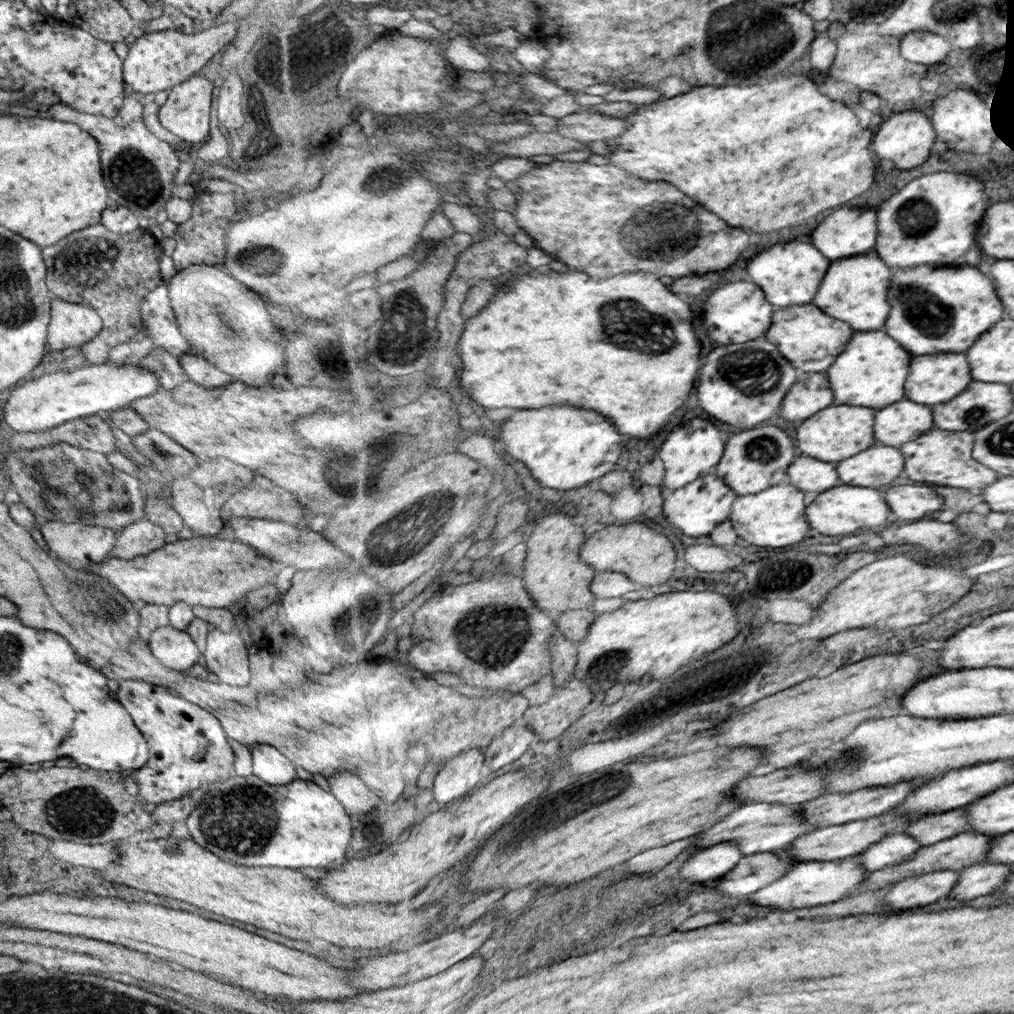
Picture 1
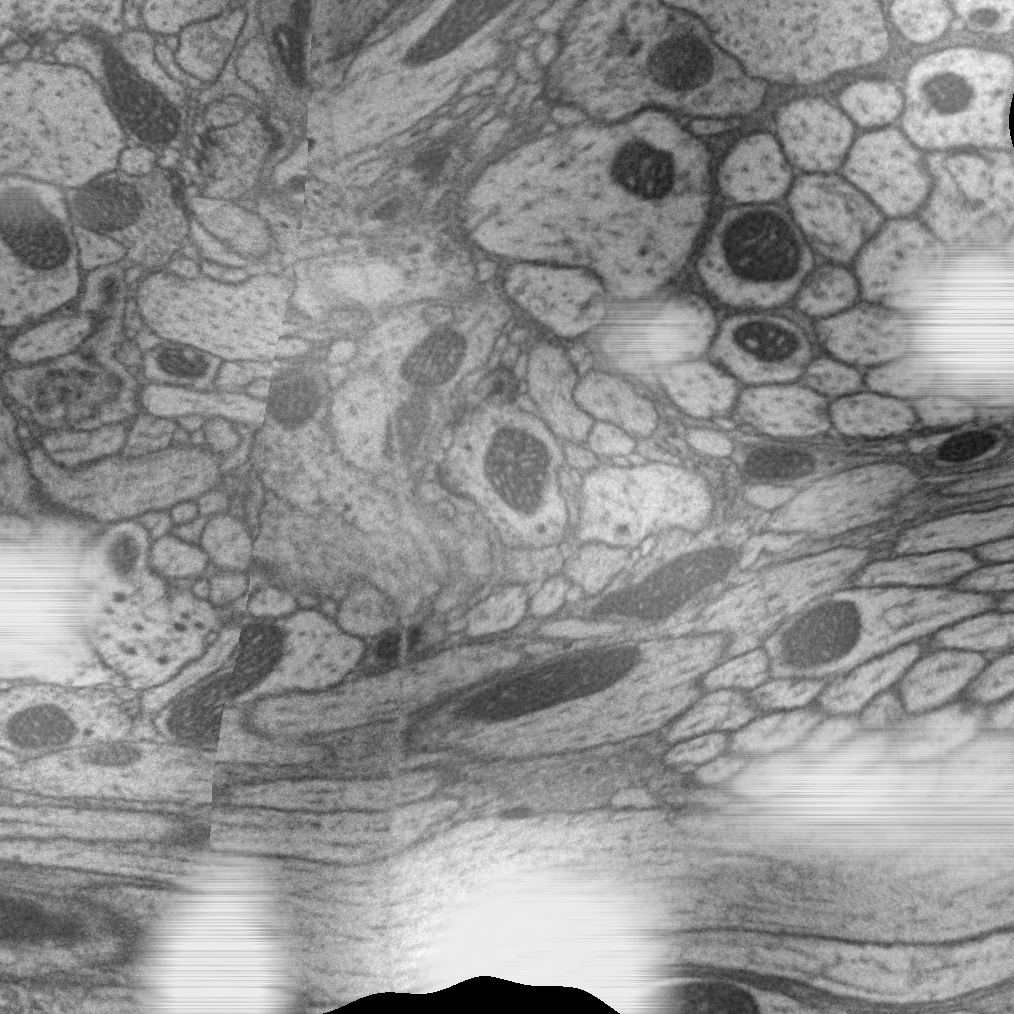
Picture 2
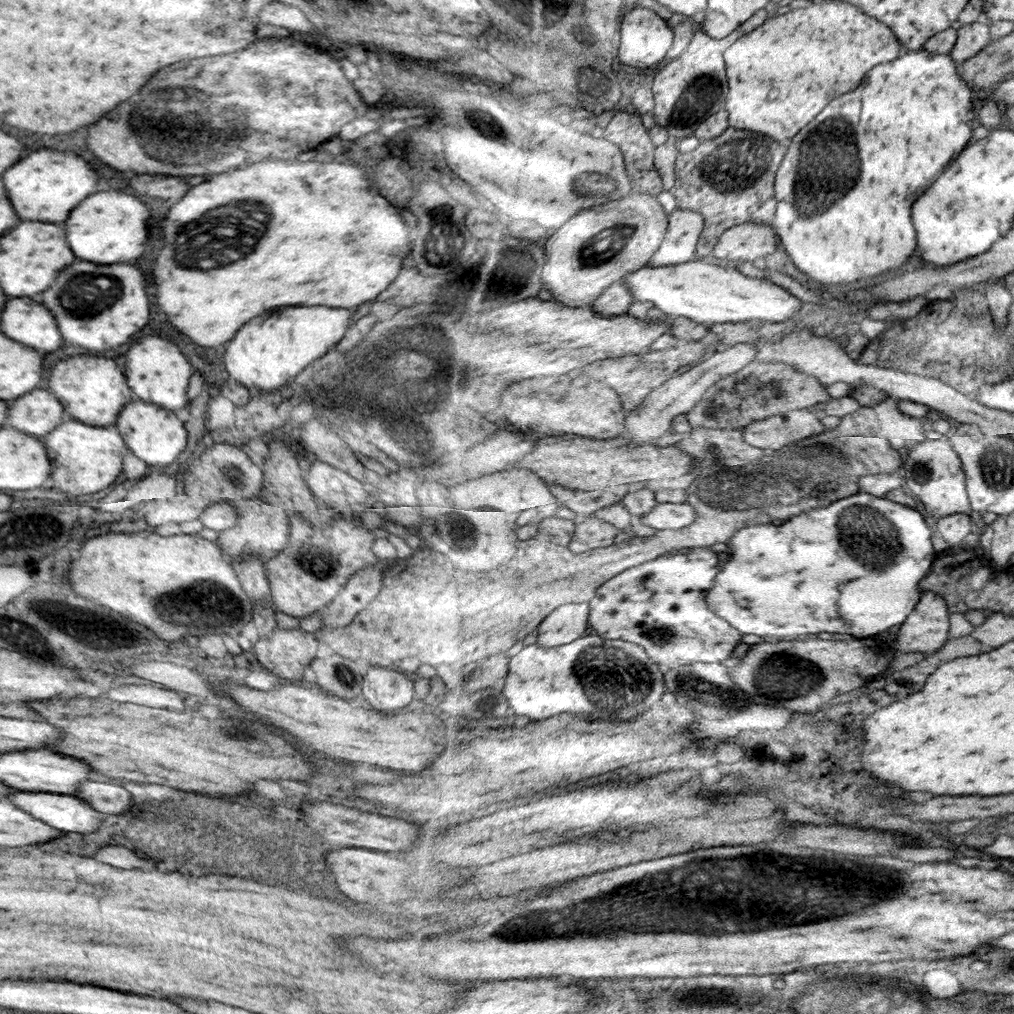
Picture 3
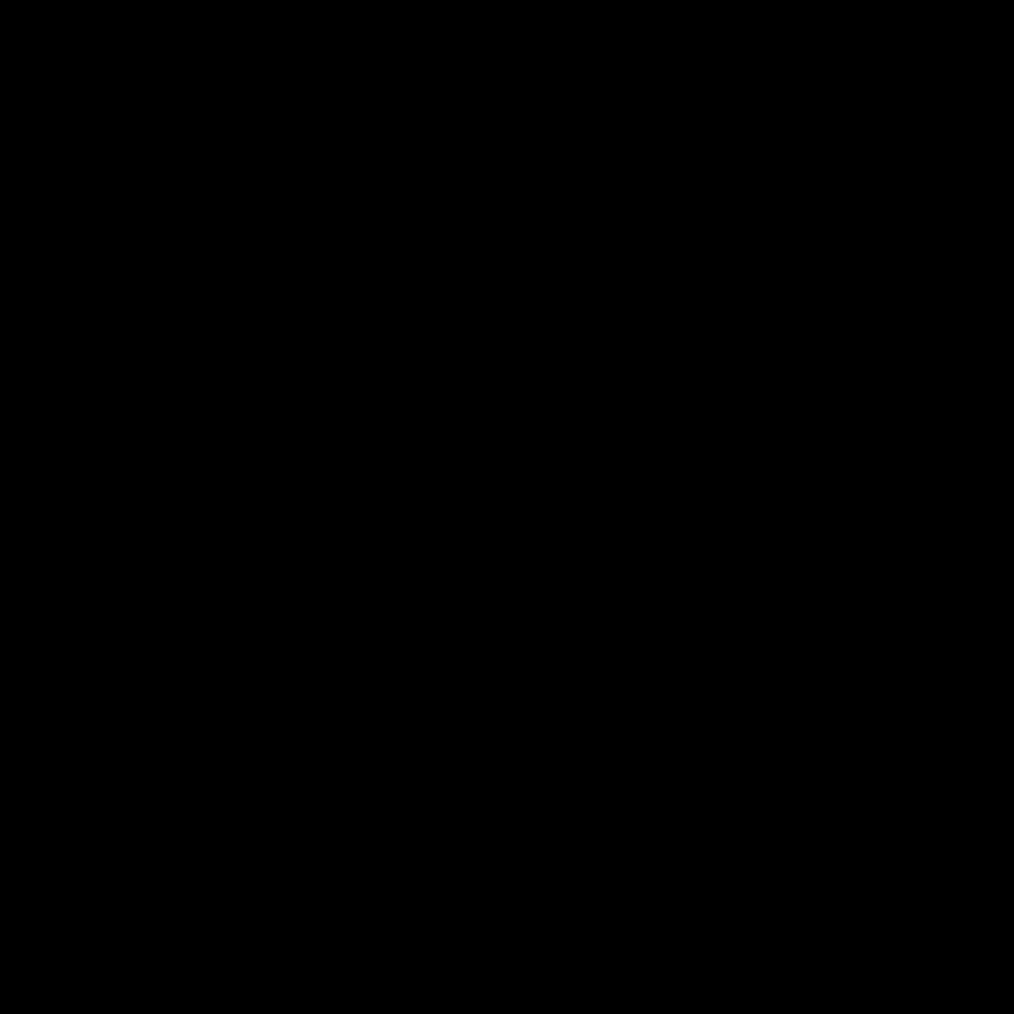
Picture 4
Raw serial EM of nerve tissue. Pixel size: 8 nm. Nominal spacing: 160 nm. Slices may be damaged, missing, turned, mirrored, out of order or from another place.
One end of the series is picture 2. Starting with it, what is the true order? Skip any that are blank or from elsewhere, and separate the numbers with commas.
2, 1, 3

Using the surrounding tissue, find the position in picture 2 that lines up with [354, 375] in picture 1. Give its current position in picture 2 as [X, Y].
[354, 236]

